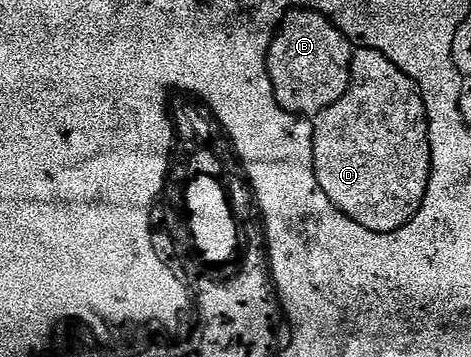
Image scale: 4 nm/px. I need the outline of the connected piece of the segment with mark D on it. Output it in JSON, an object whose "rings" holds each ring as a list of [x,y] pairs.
{"rings":[[[356,47],[351,54],[351,81],[345,94],[337,102],[333,102],[333,106],[321,110],[318,116],[314,117],[313,162],[315,163],[317,182],[321,182],[321,190],[325,190],[325,194],[329,194],[329,202],[333,202],[333,206],[337,206],[337,210],[341,210],[346,216],[353,218],[353,222],[365,226],[365,230],[374,232],[395,232],[398,228],[404,228],[419,213],[419,208],[423,205],[423,199],[427,193],[427,183],[431,177],[431,147],[427,129],[427,111],[423,105],[419,87],[401,69],[393,66],[393,62],[389,62],[389,58],[385,58],[385,54],[372,48]]]}

